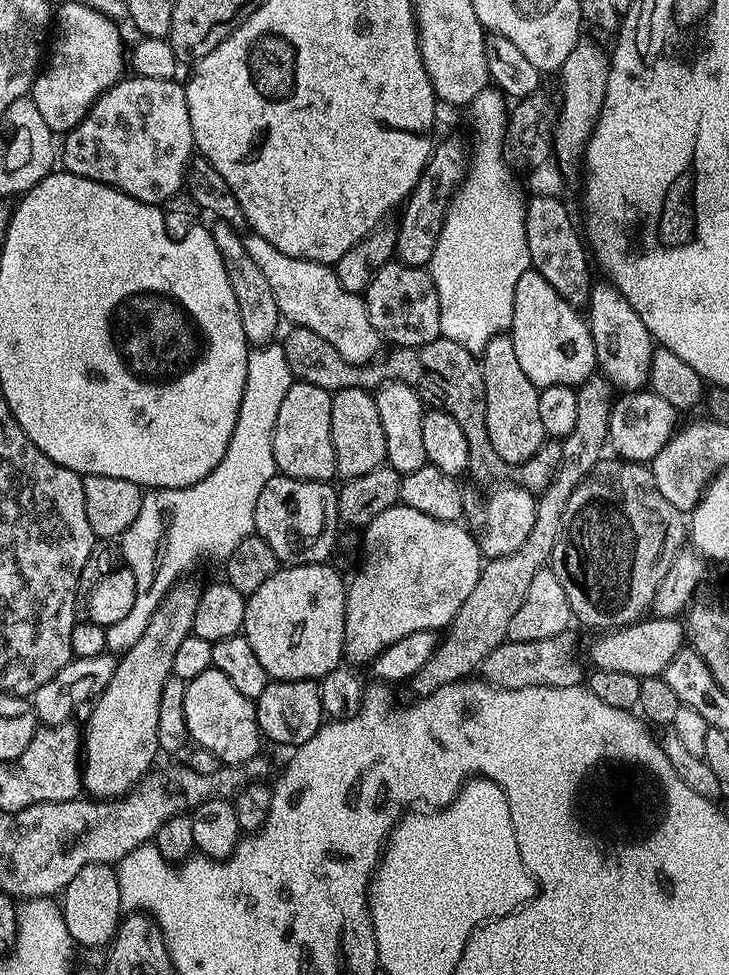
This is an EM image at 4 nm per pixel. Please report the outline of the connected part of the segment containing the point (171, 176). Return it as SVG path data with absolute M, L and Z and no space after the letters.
M132 74L107 88L78 126L67 129L64 148L62 144L63 171L110 186L143 204L160 206L176 195L185 187L185 176L194 156L190 110L186 106L184 84L178 81Z

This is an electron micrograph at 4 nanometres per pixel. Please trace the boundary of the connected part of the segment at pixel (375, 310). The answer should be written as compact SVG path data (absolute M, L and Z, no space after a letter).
M393 258L388 261L386 266L382 266L382 270L378 270L374 274L370 286L364 289L362 295L366 306L366 314L370 314L370 322L374 326L374 330L378 330L387 343L389 340L389 345L413 348L414 346L422 346L426 342L441 339L438 290L434 286L432 274L428 268L406 266Z

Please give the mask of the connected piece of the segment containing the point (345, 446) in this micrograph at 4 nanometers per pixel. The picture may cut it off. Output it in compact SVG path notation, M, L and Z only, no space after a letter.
M364 388L338 390L332 393L332 445L336 455L336 471L341 477L351 478L370 474L386 460L386 434L382 434L382 418L378 418L378 406L373 393Z

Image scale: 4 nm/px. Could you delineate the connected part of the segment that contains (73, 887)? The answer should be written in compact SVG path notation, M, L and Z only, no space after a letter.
M87 864L64 888L60 905L71 941L84 946L107 945L116 935L122 916L115 869L106 864Z

